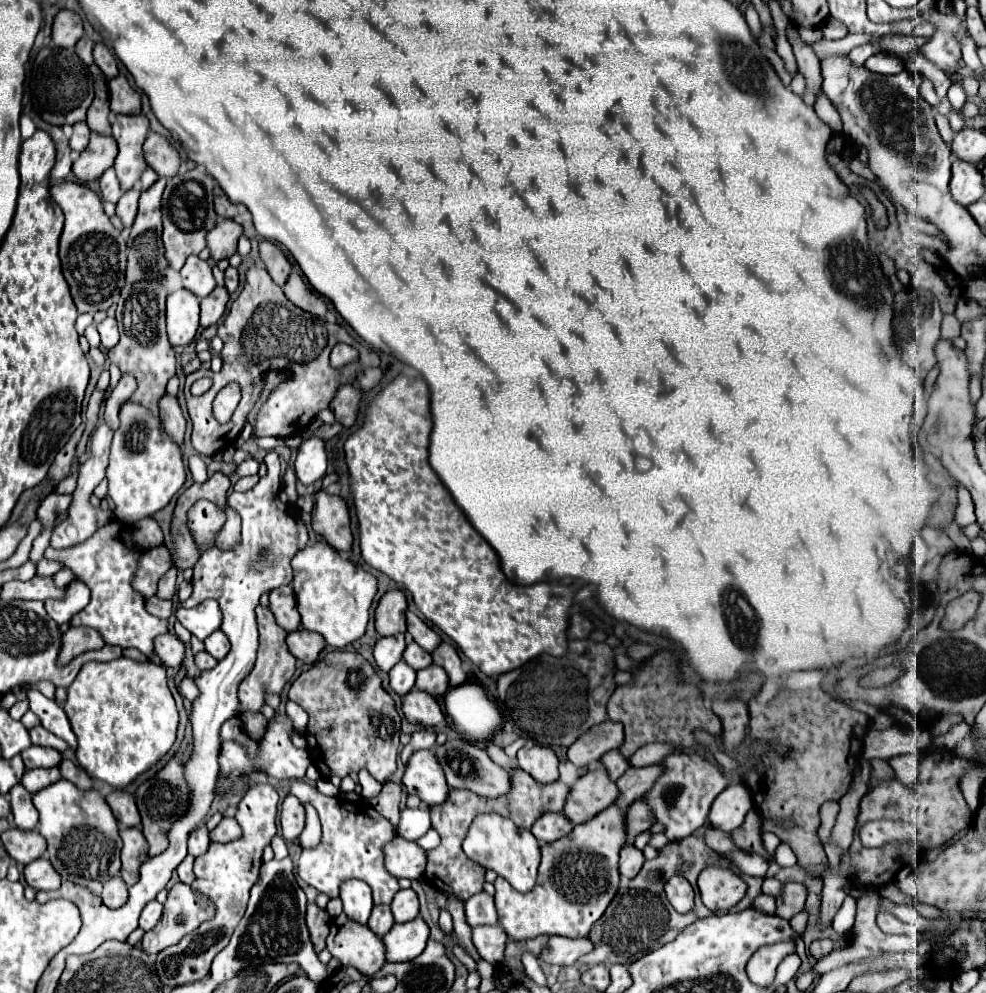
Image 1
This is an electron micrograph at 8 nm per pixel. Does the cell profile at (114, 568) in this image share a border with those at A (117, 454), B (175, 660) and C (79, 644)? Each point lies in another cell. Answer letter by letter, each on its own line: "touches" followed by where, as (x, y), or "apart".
A: touches (122, 522)
B: touches (154, 639)
C: touches (94, 628)

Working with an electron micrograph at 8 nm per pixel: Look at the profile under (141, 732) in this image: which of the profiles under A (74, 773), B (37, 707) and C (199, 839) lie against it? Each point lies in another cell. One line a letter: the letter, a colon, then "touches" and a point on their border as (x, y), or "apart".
A: touches (86, 772)
B: touches (70, 725)
C: apart

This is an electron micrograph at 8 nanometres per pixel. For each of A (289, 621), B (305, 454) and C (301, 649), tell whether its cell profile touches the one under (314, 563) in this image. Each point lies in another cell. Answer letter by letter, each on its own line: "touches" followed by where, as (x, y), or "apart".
A: touches (296, 605)
B: apart
C: touches (316, 632)

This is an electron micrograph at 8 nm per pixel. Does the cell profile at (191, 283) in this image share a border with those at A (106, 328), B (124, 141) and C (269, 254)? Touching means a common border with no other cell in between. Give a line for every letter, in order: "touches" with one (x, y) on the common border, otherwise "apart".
A: apart
B: apart
C: apart

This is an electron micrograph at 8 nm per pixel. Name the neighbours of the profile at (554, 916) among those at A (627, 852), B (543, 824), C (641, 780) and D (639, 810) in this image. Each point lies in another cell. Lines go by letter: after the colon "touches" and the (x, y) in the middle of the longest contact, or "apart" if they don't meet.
A: touches (618, 861)
B: touches (557, 838)
C: touches (619, 806)
D: touches (626, 826)

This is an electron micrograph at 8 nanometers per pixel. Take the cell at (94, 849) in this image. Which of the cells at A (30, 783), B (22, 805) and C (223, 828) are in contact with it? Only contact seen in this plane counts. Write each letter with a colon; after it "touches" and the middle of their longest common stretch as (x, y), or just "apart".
A: touches (47, 786)
B: touches (36, 810)
C: apart

